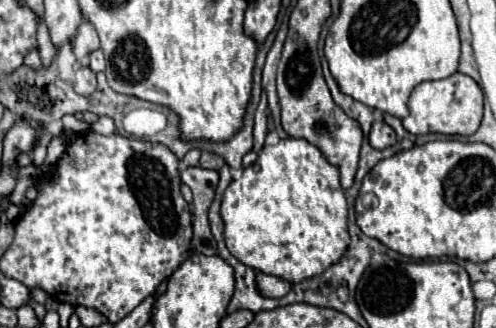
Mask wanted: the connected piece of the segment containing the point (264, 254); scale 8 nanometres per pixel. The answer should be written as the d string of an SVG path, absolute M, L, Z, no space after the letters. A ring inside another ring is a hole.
M285 138L275 146L265 144L259 158L243 168L243 176L227 186L221 200L227 250L241 264L285 278L293 284L321 274L341 258L349 244L348 215L347 200L339 184L339 168L329 164L323 152L303 138Z

